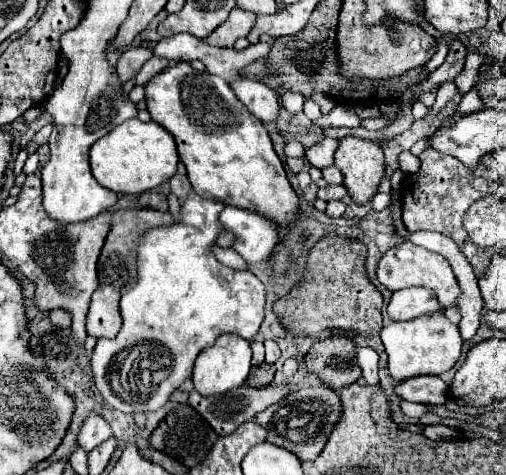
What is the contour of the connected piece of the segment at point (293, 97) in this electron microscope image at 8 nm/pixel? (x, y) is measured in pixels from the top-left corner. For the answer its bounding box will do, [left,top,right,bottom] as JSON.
[280,91,305,113]

